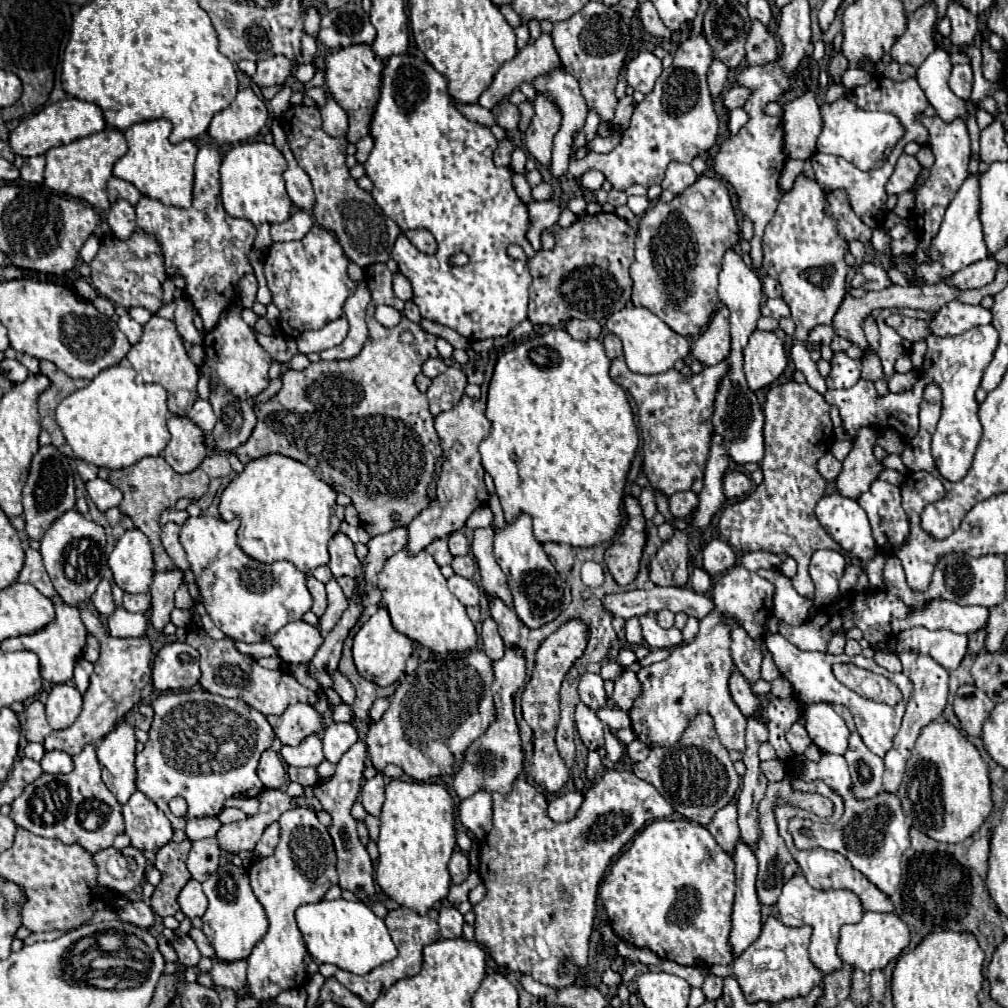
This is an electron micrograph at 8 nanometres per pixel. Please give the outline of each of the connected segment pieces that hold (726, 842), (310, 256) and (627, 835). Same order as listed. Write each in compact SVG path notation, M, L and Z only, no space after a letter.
M735 802L727 804L725 808L721 808L713 822L707 826L707 830L713 834L713 838L717 840L717 844L727 852L733 854L733 844L737 844L739 836L739 826L737 826L737 808Z
M313 226L301 240L273 244L265 258L265 278L273 296L273 304L281 312L281 332L287 338L297 338L301 332L319 330L327 322L341 318L343 302L355 292L355 282L347 274L347 256L335 236Z
M607 770L603 778L585 792L581 808L569 822L553 822L547 816L545 794L525 778L517 778L509 794L493 792L491 796L493 828L479 848L479 876L487 894L473 906L477 916L475 940L489 950L491 958L499 966L531 974L533 980L551 988L583 988L583 984L577 984L577 972L581 972L581 968L589 968L587 950L595 918L595 898L605 868L647 822L671 818L673 808L651 784L625 770Z

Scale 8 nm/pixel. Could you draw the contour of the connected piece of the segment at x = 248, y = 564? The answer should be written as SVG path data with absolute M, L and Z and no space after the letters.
M213 516L187 518L181 526L181 544L201 590L201 602L215 626L229 638L241 642L267 642L289 622L301 620L311 610L313 598L305 586L305 574L293 562L261 564L247 556L237 544L241 520L225 522Z

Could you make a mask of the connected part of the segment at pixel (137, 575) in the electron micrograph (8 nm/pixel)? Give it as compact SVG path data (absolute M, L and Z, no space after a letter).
M133 528L115 544L109 556L109 568L117 586L129 594L149 594L153 582L153 552L149 538Z

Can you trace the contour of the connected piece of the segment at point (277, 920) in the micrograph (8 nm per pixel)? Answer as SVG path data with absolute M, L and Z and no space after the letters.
M309 808L287 810L279 818L279 826L281 842L275 848L275 854L269 858L261 858L249 866L251 888L269 918L267 934L255 944L253 952L247 956L247 986L255 1000L269 1000L283 990L305 984L307 948L295 922L295 910L303 904L319 902L323 894L333 884L337 884L333 840L327 828L317 820L315 812Z

